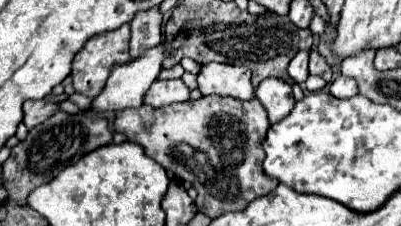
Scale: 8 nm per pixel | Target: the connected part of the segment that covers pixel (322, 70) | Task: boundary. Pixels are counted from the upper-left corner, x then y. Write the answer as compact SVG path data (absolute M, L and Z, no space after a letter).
M315 49L309 51L309 73L311 75L321 75L327 83L331 81L331 67L327 65L327 61Z

